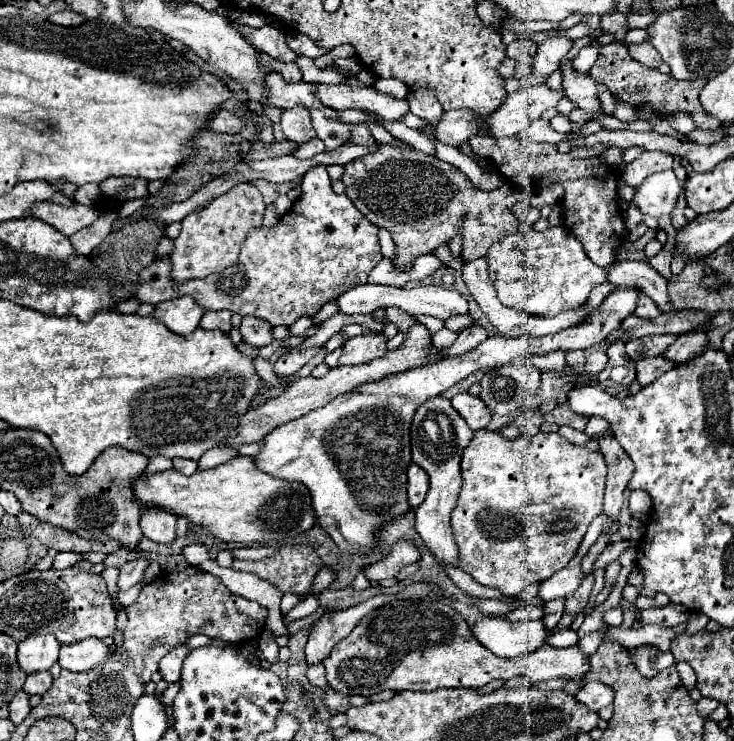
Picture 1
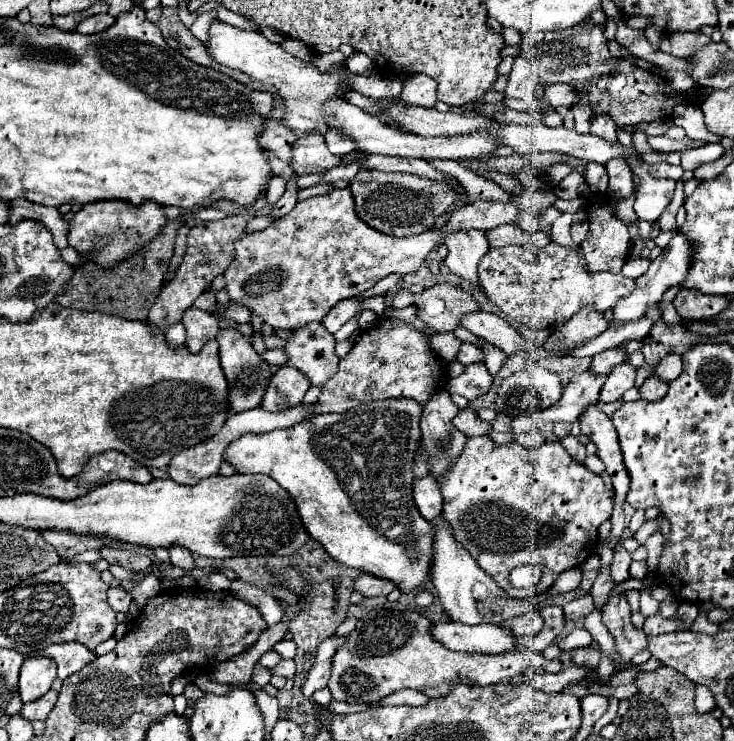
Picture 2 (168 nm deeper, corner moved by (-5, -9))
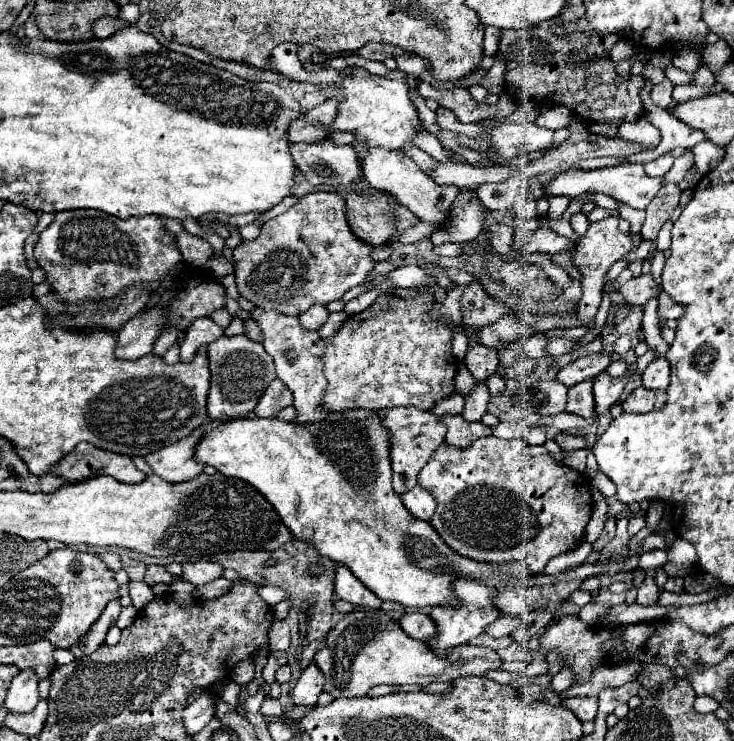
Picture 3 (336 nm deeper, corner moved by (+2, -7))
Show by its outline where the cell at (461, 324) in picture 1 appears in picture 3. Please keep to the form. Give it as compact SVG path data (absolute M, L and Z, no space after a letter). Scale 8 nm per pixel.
M492 375L492 377L488 377L488 379L486 379L486 385L488 385L492 397L500 395L500 393L506 389L506 381L504 381L500 375Z

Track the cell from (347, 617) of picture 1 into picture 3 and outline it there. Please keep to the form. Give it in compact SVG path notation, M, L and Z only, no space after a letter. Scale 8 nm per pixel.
M310 663L306 671L300 675L298 683L294 685L294 693L292 693L294 705L314 707L318 701L318 695L322 693L322 685L324 685L324 675L316 669L314 663Z

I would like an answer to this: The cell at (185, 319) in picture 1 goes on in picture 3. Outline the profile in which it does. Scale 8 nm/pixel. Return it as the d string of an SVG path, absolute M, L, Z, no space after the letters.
M202 317L202 319L192 321L192 325L186 329L186 339L180 345L180 361L190 363L194 359L198 347L208 345L222 335L224 335L224 331L210 317Z

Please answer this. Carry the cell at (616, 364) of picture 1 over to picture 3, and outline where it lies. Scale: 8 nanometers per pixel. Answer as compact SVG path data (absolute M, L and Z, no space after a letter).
M628 371L624 377L620 379L610 379L608 373L602 373L594 379L594 399L596 399L596 415L604 413L604 411L610 411L610 407L614 403L620 401L620 395L622 395L622 389L624 389L624 383L628 381L632 371Z

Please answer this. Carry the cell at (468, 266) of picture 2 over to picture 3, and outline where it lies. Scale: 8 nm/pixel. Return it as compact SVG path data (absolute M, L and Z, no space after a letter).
M370 149L360 161L364 169L364 179L384 193L396 197L402 205L406 205L418 219L434 223L438 229L446 229L450 207L458 195L458 187L442 187L436 185L430 177L426 177L420 167L404 153L404 151L386 151L386 149Z

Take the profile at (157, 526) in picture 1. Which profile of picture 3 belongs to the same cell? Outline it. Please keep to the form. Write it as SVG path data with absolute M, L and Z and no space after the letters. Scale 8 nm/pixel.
M198 561L198 563L184 563L182 579L190 581L192 585L206 585L214 579L220 579L224 573L224 567L210 561Z

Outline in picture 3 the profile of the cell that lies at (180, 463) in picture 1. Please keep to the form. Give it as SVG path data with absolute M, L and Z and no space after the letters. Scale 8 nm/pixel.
M224 421L204 423L202 429L196 429L192 435L188 435L188 437L184 437L172 445L166 445L164 449L160 449L156 453L148 453L144 459L150 465L152 473L162 477L164 481L170 481L170 483L188 481L188 479L200 475L204 471L204 465L194 461L194 445L204 431L214 429L222 423Z

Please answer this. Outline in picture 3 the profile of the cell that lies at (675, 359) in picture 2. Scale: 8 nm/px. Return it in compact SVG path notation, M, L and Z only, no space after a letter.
M664 357L654 359L642 373L642 385L652 391L666 391L670 385L670 365Z

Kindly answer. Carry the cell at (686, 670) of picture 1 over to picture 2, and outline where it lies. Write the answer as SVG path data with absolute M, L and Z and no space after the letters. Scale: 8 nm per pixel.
M697 685L695 687L695 707L701 711L701 713L707 713L711 709L715 709L715 699L711 695L711 691L703 685Z

